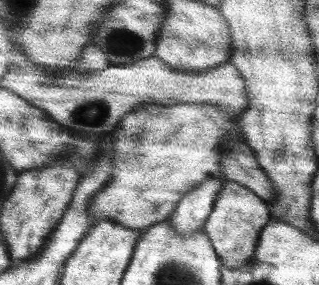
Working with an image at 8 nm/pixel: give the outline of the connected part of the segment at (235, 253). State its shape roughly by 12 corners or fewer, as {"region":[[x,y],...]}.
{"region":[[223,179],[204,223],[218,257],[239,269],[255,256],[267,202]]}

